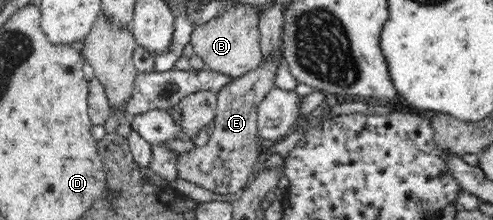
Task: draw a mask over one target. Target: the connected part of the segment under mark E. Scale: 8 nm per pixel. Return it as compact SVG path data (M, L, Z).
M278 59L264 61L258 68L231 79L217 94L217 111L210 128L209 140L200 147L182 153L175 165L177 178L202 187L216 195L238 196L261 165L264 143L257 128L257 108L274 87Z

